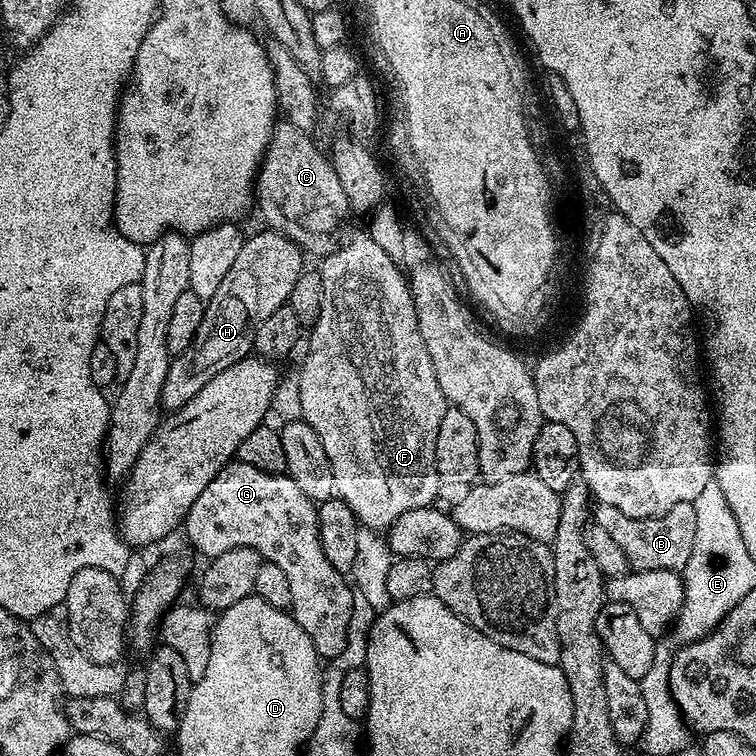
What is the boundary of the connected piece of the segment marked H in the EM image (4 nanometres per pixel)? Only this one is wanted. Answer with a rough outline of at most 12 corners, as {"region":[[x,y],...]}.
{"region":[[283,232],[245,239],[160,399],[177,412],[245,360],[305,271]]}

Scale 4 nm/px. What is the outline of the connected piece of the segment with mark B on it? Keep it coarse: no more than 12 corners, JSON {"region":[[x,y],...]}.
{"region":[[692,502],[654,518],[597,503],[594,522],[629,569],[680,572],[694,551]]}

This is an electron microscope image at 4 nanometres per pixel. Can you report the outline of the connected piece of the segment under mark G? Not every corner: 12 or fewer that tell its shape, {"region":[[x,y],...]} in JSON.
{"region":[[227,464],[182,532],[211,558],[249,548],[290,581],[321,658],[348,644],[354,588],[287,474]]}

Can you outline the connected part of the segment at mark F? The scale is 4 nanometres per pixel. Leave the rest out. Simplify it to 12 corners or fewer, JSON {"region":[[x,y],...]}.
{"region":[[367,234],[319,261],[299,415],[365,529],[430,508],[450,406]]}

